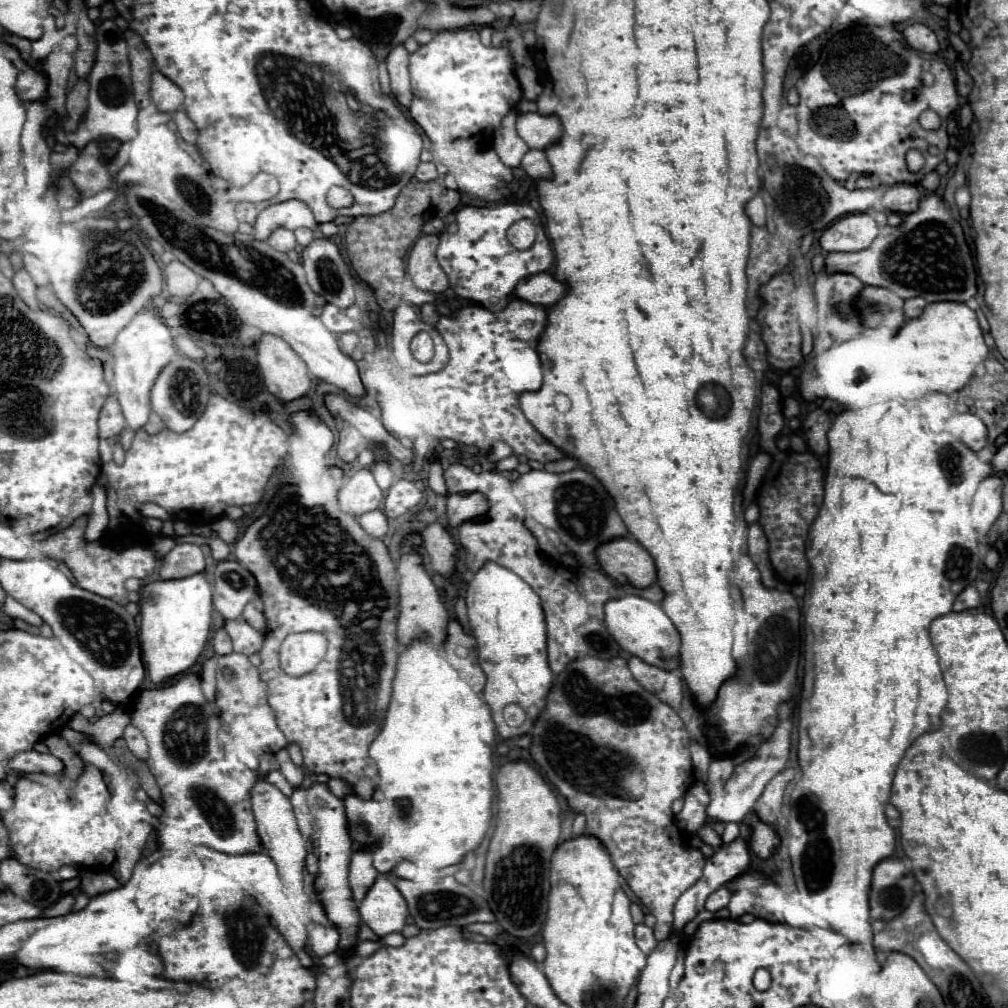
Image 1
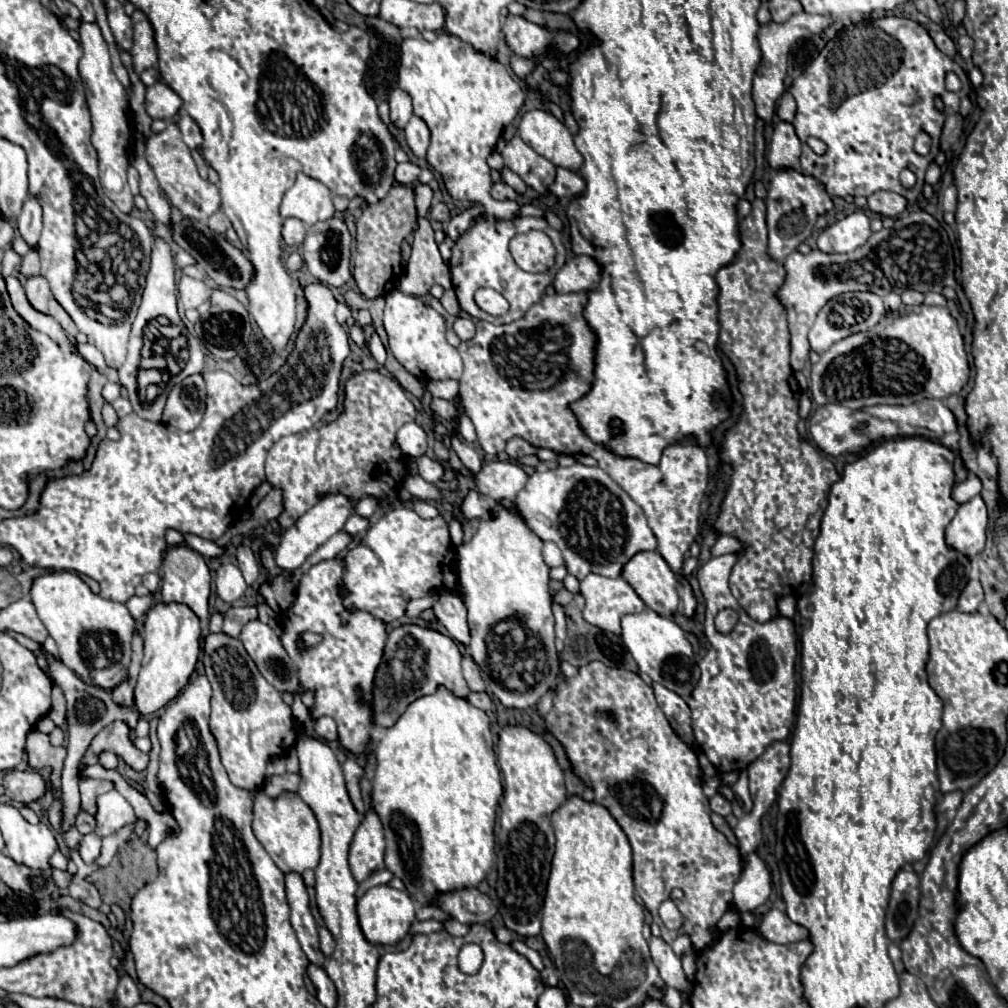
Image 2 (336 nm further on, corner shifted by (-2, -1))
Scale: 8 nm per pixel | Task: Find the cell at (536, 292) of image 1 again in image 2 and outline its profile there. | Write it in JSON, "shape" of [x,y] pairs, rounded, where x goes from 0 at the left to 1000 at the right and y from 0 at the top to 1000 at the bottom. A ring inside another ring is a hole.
{"shape":[[[570,254],[551,274],[553,290],[588,288],[596,278],[596,262],[586,254]]]}

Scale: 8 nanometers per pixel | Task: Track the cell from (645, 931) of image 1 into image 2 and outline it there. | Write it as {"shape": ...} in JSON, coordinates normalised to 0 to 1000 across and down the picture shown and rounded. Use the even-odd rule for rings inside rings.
{"shape":[[[650,929],[644,933],[644,940],[660,978],[670,980],[672,984],[678,984],[678,986],[686,986],[688,976],[682,972],[676,960],[676,950],[670,948],[668,940],[658,931],[650,931]]]}

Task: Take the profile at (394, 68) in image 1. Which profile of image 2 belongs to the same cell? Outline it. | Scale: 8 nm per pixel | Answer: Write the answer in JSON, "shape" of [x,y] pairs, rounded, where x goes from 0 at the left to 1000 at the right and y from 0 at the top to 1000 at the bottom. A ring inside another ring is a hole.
{"shape":[[[392,87],[386,95],[386,115],[392,127],[402,127],[406,117],[410,115],[410,105],[406,93],[402,93],[398,87]]]}

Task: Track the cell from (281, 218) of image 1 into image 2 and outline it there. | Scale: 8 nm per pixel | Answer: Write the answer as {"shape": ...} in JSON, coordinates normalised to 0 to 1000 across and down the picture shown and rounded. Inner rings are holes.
{"shape":[[[297,173],[293,183],[283,190],[279,200],[279,214],[287,216],[299,216],[305,224],[311,224],[311,220],[318,220],[322,216],[328,216],[332,212],[330,198],[326,187],[303,173]]]}

